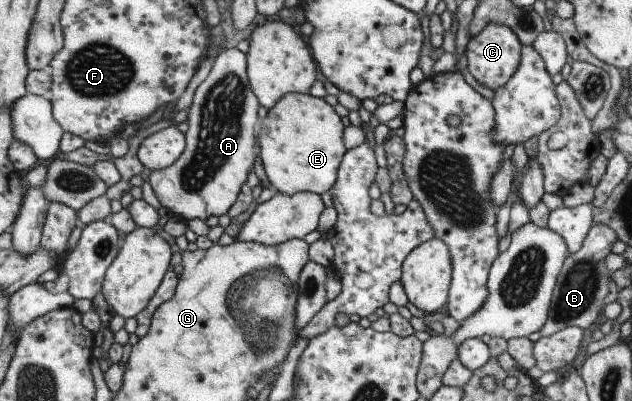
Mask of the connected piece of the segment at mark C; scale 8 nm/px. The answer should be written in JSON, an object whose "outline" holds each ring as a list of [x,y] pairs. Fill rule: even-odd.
{"outline":[[[489,22],[476,36],[472,36],[467,42],[464,54],[468,59],[468,71],[471,75],[481,85],[496,91],[498,87],[505,85],[517,71],[521,50],[521,40],[508,25]]]}

